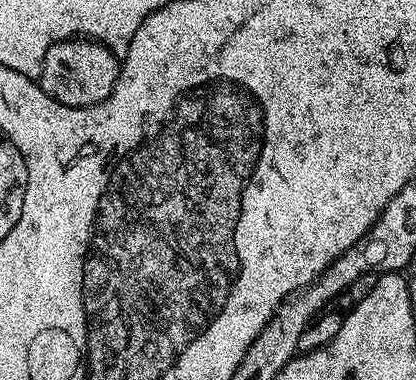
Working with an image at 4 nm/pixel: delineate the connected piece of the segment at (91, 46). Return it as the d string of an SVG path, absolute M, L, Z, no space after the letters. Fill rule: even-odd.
M74 38L64 40L58 44L53 44L51 50L47 50L47 54L41 63L41 74L39 83L41 89L51 98L55 98L59 102L63 102L68 108L86 108L92 104L103 102L113 93L113 87L117 81L117 75L121 65L118 57L114 56L110 48L103 44L97 43L96 40L88 38Z

